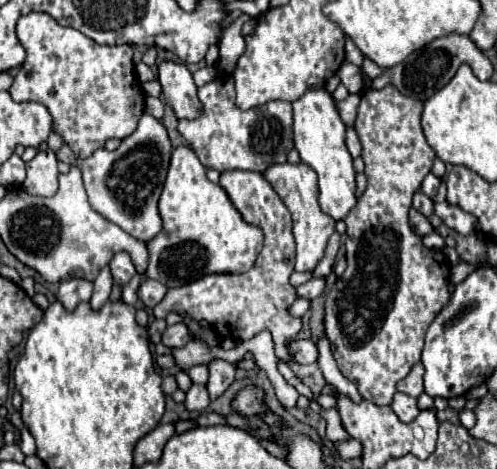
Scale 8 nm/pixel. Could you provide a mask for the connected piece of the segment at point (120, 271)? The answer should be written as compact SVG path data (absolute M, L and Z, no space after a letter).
M116 253L114 259L110 261L110 271L112 271L112 277L114 277L114 283L118 285L128 285L128 281L136 275L136 269L130 261L130 257L126 253Z

